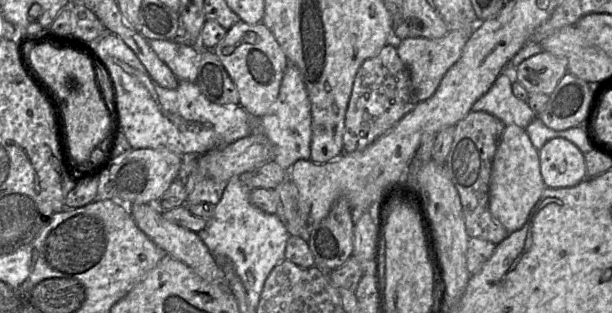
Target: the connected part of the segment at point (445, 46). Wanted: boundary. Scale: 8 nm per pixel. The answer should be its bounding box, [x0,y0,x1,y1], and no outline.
[397,27,476,102]

